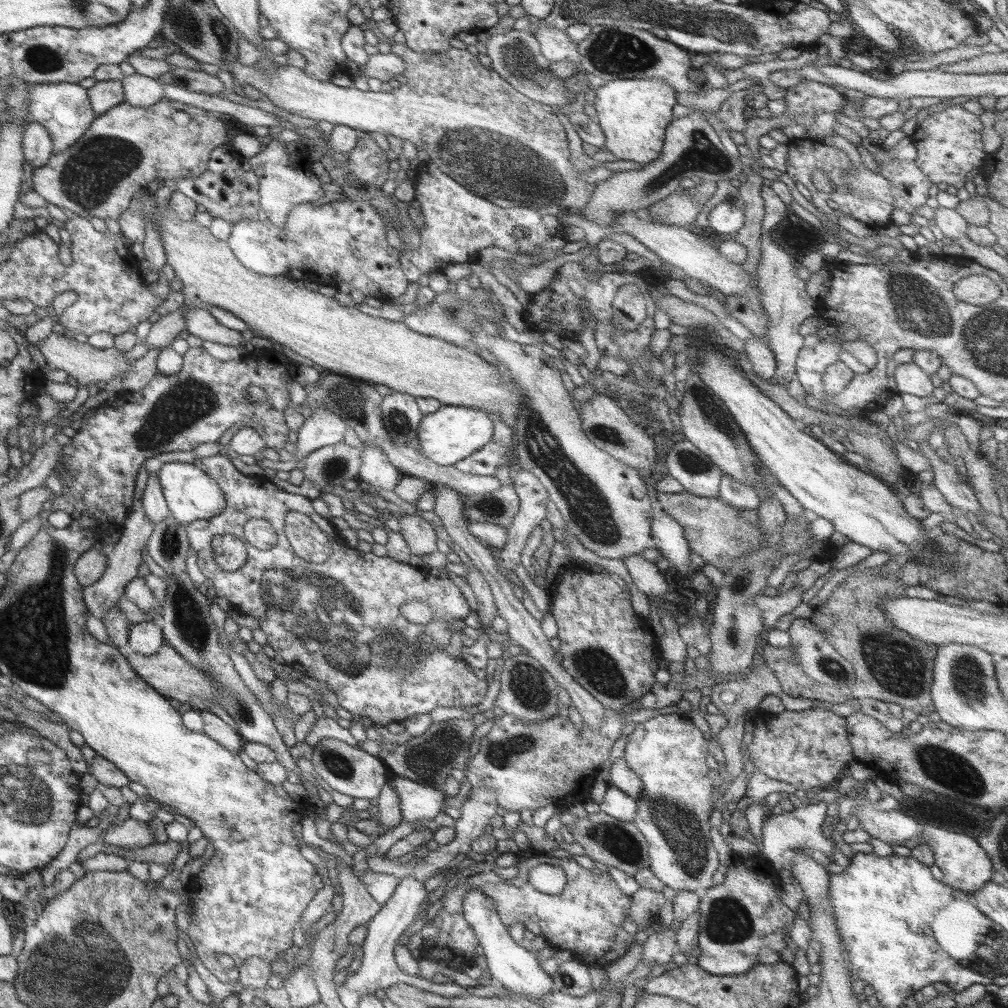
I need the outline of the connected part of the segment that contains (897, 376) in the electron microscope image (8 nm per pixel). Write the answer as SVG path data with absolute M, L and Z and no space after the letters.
M913 362L911 364L897 364L893 372L893 392L895 394L913 394L913 396L931 396L933 386L929 382L929 376L917 368Z

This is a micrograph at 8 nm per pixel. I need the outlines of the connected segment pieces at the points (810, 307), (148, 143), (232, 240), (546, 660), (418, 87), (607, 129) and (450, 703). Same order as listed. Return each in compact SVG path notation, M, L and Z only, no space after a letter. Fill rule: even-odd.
M769 186L761 188L761 198L763 198L763 220L761 220L761 240L759 240L759 264L755 268L755 276L757 276L757 284L761 290L761 306L769 318L769 330L767 330L767 344L771 348L771 354L775 358L777 370L775 376L771 378L773 384L779 386L789 386L795 380L795 356L799 352L799 348L803 348L803 336L797 334L799 324L813 316L817 310L817 302L811 300L805 292L805 280L797 278L797 258L787 254L785 250L781 250L781 246L777 246L771 238L771 232L781 224L781 220L785 220L785 214L789 212L789 206L785 206L775 192Z
M159 100L157 104L151 104L149 108L131 108L129 104L119 104L119 106L113 106L111 110L107 110L105 114L99 114L93 118L93 122L87 126L87 132L83 132L83 136L71 144L67 150L59 152L59 154L53 154L43 168L37 168L37 172L33 172L31 180L33 180L33 190L35 194L39 194L41 198L47 200L47 204L53 204L57 208L65 208L69 210L71 214L79 216L79 218L99 218L105 222L105 218L109 220L121 220L123 212L127 212L129 204L131 204L131 198L135 192L139 190L145 190L145 184L153 182L153 180L165 180L165 178L171 178L171 180L179 180L179 178L189 178L189 176L199 176L201 172L205 172L207 168L207 162L209 162L209 154L213 152L213 148L223 148L227 146L229 142L229 132L231 132L231 126L221 118L221 116L213 116L209 112L203 112L203 110L197 110L197 108L189 108L189 106L183 106L179 102L167 102L167 100Z
M343 198L343 200L335 200L335 202L331 200L329 204L323 204L323 206L297 204L287 214L283 226L279 226L279 228L273 228L269 224L269 220L265 220L265 218L259 218L255 222L239 220L233 224L233 228L229 232L227 246L235 254L235 258L239 260L241 266L245 266L247 270L251 270L259 276L281 274L281 276L293 280L295 284L309 280L309 282L315 282L317 286L321 284L321 286L333 286L333 288L339 288L339 284L347 284L349 290L357 290L365 298L375 298L381 304L385 304L385 302L393 302L393 300L401 298L409 284L409 280L405 278L405 274L401 270L401 262L399 262L405 248L403 246L391 248L385 240L385 234L387 234L387 228L365 202L355 202L351 198Z
M437 488L437 492L435 492L435 506L433 506L433 512L435 512L435 516L441 518L441 524L443 524L445 532L449 534L449 538L455 542L457 550L461 550L461 552L471 560L473 568L483 576L485 584L489 586L489 592L491 592L491 596L493 596L493 604L495 604L497 616L507 624L507 630L505 630L505 632L507 632L509 644L513 644L513 646L517 644L521 650L525 650L527 656L535 658L535 660L539 662L539 666L541 666L541 668L543 668L543 670L553 678L553 682L555 682L559 688L563 688L563 690L567 692L569 702L571 702L573 710L579 712L581 720L583 720L587 726L591 726L591 728L599 728L603 716L607 714L607 710L605 710L605 708L603 708L603 706L601 706L601 704L599 704L599 702L597 702L589 692L585 692L585 690L583 690L583 688L573 680L573 676L567 674L567 670L565 670L561 664L555 662L555 658L553 658L553 652L555 652L555 650L549 648L549 640L543 636L543 632L541 632L541 624L539 624L535 618L531 618L531 616L527 614L527 610L523 608L521 600L513 596L511 586L509 586L509 580L503 580L503 578L495 572L495 562L493 562L495 556L493 556L493 552L491 552L491 548L481 546L479 540L477 540L475 536L471 536L469 526L467 526L467 520L465 520L465 514L463 514L461 508L463 508L461 496L459 496L455 490L449 490L449 488Z
M393 42L389 54L403 60L405 78L405 82L399 88L391 88L391 92L361 92L357 88L339 88L329 82L311 80L307 74L303 74L303 70L293 66L279 66L271 76L267 76L253 66L239 66L235 60L235 64L225 66L223 72L229 72L241 86L253 86L259 94L263 94L265 100L285 110L287 114L315 122L323 120L331 126L349 126L353 132L377 132L383 136L399 138L401 142L409 142L417 152L423 150L427 154L427 162L435 164L443 174L451 176L469 192L495 204L497 208L507 210L525 206L529 210L541 210L541 206L559 206L563 212L583 210L589 196L593 194L595 182L589 178L589 174L577 176L567 162L567 136L555 110L519 96L519 92L515 92L491 70L489 76L479 76L483 72L483 66L477 56L469 54L467 50L449 48L445 52L435 52L433 56L423 56L407 48L405 42Z
M623 78L611 80L593 90L593 108L597 114L597 126L605 136L605 150L617 160L637 162L639 166L653 162L663 146L663 132L669 126L671 110L677 104L677 92L671 90L663 80L651 78Z
M209 456L209 458L201 458L201 460L195 458L193 466L199 468L199 470L203 470L207 476L211 476L211 478L217 482L219 490L223 492L223 500L225 500L225 508L223 508L217 516L211 516L211 518L201 520L201 522L191 522L191 524L185 526L185 532L187 532L187 538L189 538L189 548L197 552L197 568L199 568L199 572L205 576L205 580L211 584L211 594L213 594L215 598L225 598L235 614L239 614L239 616L249 616L249 618L253 618L253 620L257 622L259 630L261 630L261 632L265 634L265 638L267 638L267 646L273 648L275 656L279 656L279 658L283 660L285 666L291 666L295 672L301 672L301 676L309 676L309 680L317 680L319 684L327 684L327 688L335 694L339 708L345 708L345 710L351 714L353 720L369 718L371 722L375 722L375 724L381 726L381 728L385 728L389 722L405 722L407 718L413 718L413 716L417 716L417 714L427 714L427 712L431 712L433 708L457 708L457 710L459 710L459 708L477 706L477 704L483 702L483 698L485 698L485 694L487 694L487 684L485 684L485 682L477 682L477 680L473 678L473 672L471 672L469 664L467 664L465 660L461 660L461 658L459 658L459 660L453 658L451 652L447 650L449 640L451 640L451 630L449 630L449 624L447 624L447 596L449 596L449 592L457 592L457 590L453 590L455 586L453 586L449 580L439 580L439 578L431 576L429 572L413 570L413 568L409 568L407 564L395 562L395 560L391 560L391 558L387 558L387 556L385 556L385 558L377 558L377 556L373 556L371 552L365 554L365 552L347 548L345 542L343 542L343 538L339 536L339 530L335 530L335 526L333 526L329 520L317 516L317 514L313 512L311 500L307 500L307 498L303 498L303 496L297 496L297 494L289 494L289 492L279 490L279 488L273 486L271 480L267 480L265 476L243 476L243 474L239 474L239 472L231 466L231 462L229 462L225 456ZM287 512L301 512L301 514L309 516L309 518L329 536L331 554L327 556L327 560L325 560L323 564L303 562L303 560L299 560L299 558L293 554L293 550L291 550L289 544L287 544L285 530L283 530L283 526L285 526L285 514L287 514ZM249 518L263 518L265 522L269 522L269 526L271 526L271 528L275 530L275 534L277 534L277 542L275 542L273 548L269 548L269 550L263 552L263 550L255 550L255 548L247 546L247 542L243 540L243 524L245 524ZM215 536L237 536L237 538L241 540L241 544L245 546L247 556L245 556L245 564L243 564L239 570L235 570L235 572L223 572L223 570L213 562L211 540L213 540ZM409 602L421 602L421 604L427 606L431 620L429 620L425 626L421 626L421 624L409 624L409 622L403 618L401 606L403 606L403 604L409 604ZM421 634L429 636L429 638L437 644L435 652L431 652L431 654L427 654L427 656L419 652L419 648L415 646L415 640L417 640L417 636L421 636Z

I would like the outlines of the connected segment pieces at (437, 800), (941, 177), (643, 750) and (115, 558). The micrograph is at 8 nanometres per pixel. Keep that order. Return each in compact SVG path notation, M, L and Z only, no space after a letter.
M391 776L389 784L399 796L403 822L431 820L435 814L445 810L445 802L449 796L439 786L427 786L427 784L419 784L419 782L413 782L407 778L395 778L395 776Z
M947 104L945 110L935 112L933 118L921 120L911 136L911 142L917 150L915 166L933 182L933 184L947 184L955 190L963 188L965 174L975 166L983 166L983 144L981 144L983 126L979 116L963 110L961 106Z
M665 714L653 716L641 724L635 724L635 730L627 736L623 760L629 770L641 782L641 794L637 800L637 812L633 816L635 830L643 836L649 846L649 870L669 888L677 890L709 890L715 886L711 876L717 872L717 852L713 850L709 838L709 814L713 812L713 780L707 778L707 752L709 742L703 738L703 732L683 714Z
M133 500L133 506L129 508L127 518L125 518L121 530L123 530L123 534L115 542L113 550L109 554L105 554L105 572L101 574L101 578L95 584L91 584L91 586L81 586L81 590L79 590L81 592L81 600L83 600L85 608L87 608L87 612L93 618L97 618L97 620L101 620L101 616L113 606L113 602L117 602L119 596L123 596L125 586L133 578L137 578L137 568L143 564L141 562L141 550L145 548L145 544L147 544L147 540L149 540L149 536L153 532L153 524L143 516L141 502Z

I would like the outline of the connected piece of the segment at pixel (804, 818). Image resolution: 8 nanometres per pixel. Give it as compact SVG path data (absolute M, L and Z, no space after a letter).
M809 802L809 804L797 804L793 812L783 812L781 816L773 816L767 818L763 822L763 830L761 830L761 844L759 844L759 856L765 858L765 862L777 872L781 874L783 864L785 864L785 856L789 854L789 850L795 848L805 848L805 850L819 850L825 856L831 858L831 842L821 834L821 822L825 818L825 808L827 804L823 802Z

